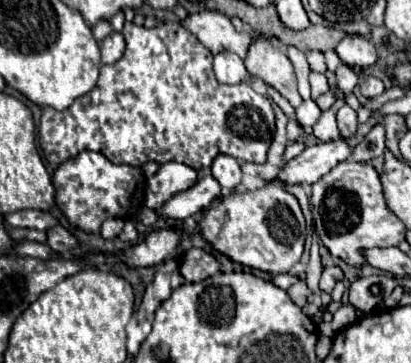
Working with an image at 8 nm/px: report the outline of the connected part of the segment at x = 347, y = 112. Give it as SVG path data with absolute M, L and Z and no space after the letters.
M343 105L337 111L337 125L339 125L339 131L341 131L343 139L353 139L355 133L357 133L357 127L359 127L357 113L349 105Z

